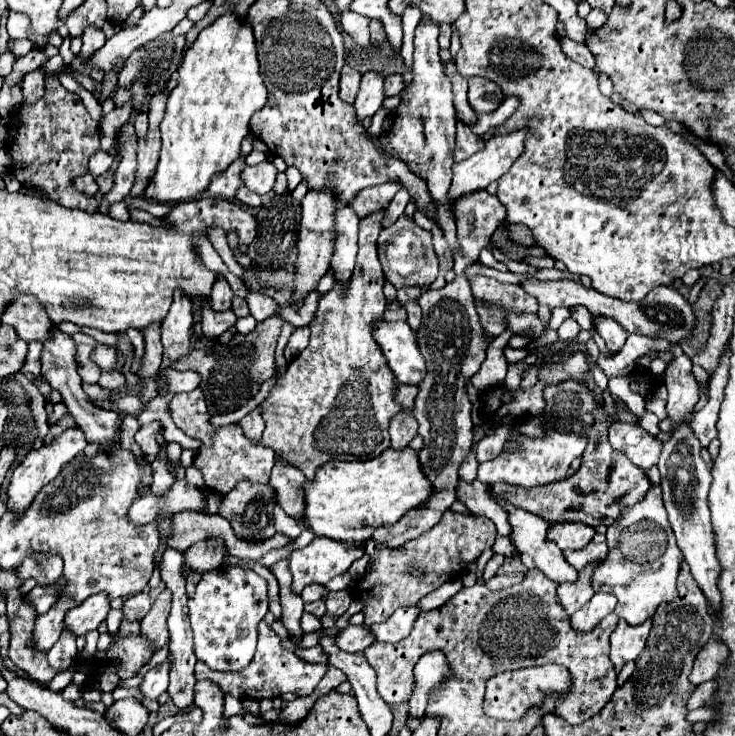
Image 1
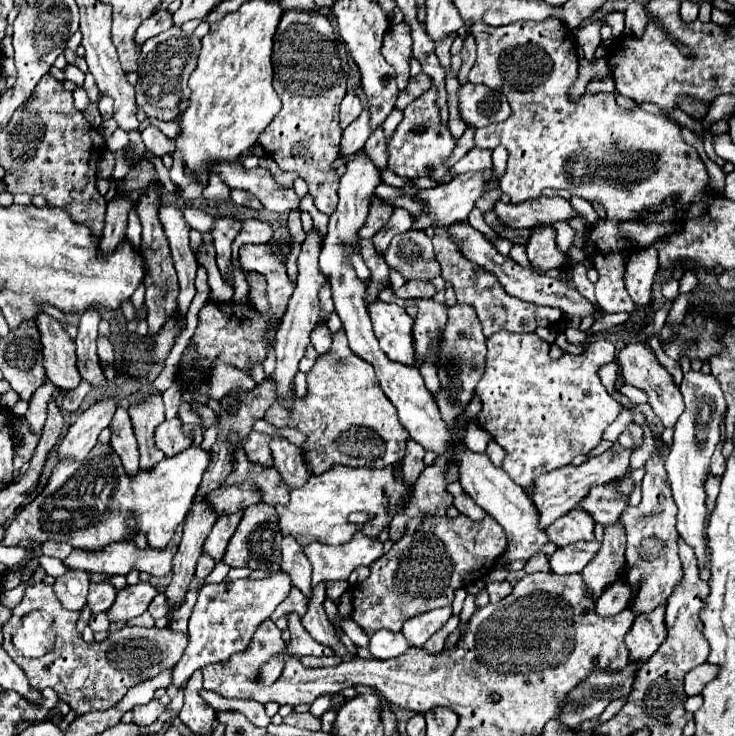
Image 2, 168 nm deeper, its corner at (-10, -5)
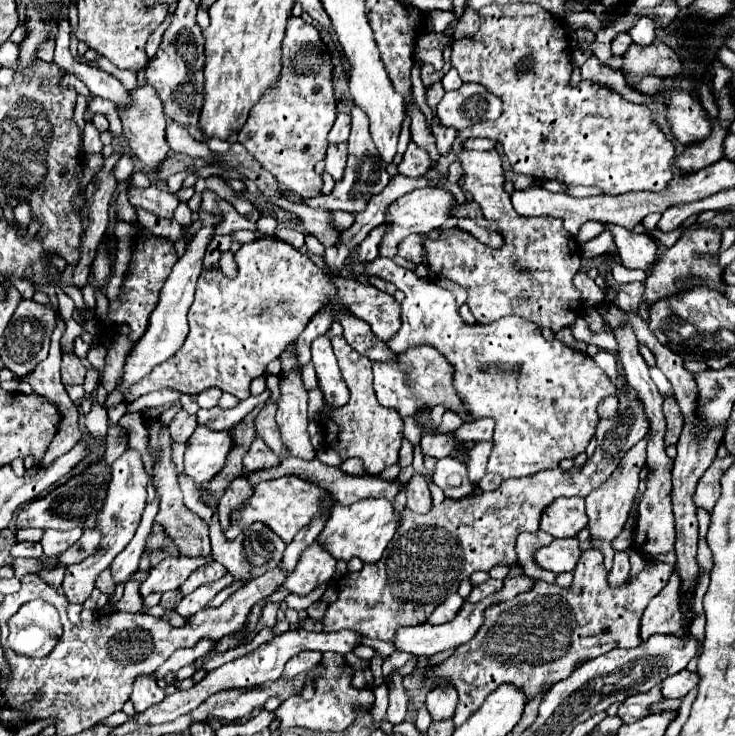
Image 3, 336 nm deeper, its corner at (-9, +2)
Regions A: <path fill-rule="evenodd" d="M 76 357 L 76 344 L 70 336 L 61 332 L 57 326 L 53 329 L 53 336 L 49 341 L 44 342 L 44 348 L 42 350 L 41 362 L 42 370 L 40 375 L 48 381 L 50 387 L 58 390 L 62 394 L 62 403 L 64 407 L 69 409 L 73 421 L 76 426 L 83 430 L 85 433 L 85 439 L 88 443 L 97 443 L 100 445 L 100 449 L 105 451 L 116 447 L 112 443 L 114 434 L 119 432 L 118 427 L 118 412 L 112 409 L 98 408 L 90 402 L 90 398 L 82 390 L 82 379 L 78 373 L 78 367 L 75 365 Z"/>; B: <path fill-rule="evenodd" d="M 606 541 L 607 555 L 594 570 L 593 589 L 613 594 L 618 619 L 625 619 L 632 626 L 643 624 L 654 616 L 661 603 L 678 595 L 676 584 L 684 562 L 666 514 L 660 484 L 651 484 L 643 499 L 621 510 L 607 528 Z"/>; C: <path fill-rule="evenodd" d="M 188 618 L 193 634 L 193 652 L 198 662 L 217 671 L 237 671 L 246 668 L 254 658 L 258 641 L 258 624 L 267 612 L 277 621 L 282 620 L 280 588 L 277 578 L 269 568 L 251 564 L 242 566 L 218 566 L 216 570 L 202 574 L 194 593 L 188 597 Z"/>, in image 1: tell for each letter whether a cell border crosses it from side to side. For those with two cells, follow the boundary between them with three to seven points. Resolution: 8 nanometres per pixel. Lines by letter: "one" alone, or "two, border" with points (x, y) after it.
A: one
B: one
C: two, border (250, 568), (258, 573), (266, 582), (268, 610)

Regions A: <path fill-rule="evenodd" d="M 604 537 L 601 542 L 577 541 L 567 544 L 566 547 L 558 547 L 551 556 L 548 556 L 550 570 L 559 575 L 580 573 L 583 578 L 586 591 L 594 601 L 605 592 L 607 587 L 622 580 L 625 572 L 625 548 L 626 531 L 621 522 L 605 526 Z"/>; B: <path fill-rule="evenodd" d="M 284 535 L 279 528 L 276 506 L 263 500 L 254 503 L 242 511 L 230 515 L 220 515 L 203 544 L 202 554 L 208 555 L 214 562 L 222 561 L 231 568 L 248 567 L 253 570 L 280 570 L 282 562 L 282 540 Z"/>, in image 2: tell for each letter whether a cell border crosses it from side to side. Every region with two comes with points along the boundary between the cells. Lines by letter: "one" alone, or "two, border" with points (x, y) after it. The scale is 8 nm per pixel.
A: two, border (600, 542), (598, 551), (580, 572)
B: two, border (243, 510), (238, 525), (223, 552), (222, 560)

